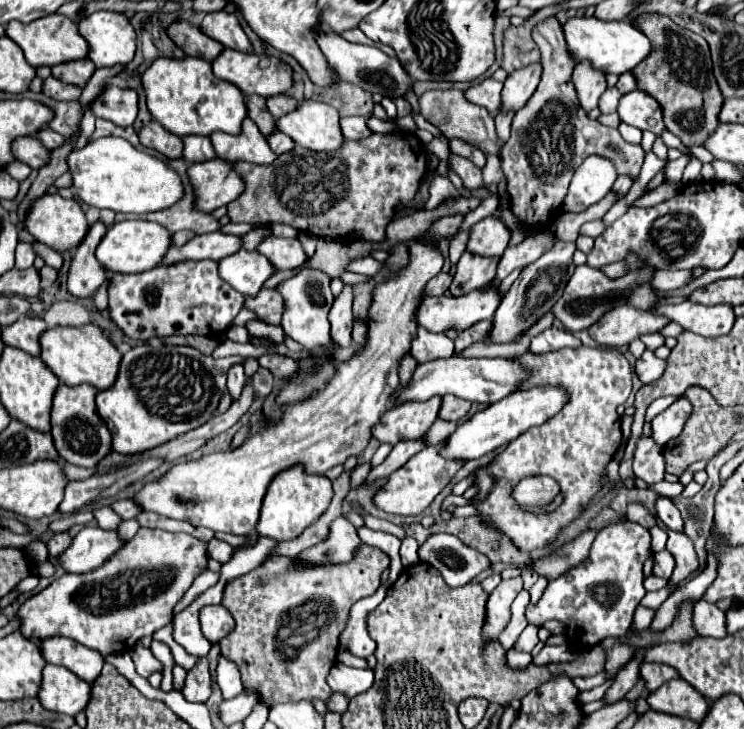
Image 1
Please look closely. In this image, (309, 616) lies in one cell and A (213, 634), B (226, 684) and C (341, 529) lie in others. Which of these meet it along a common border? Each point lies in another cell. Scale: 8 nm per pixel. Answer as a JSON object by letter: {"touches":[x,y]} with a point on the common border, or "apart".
{"A":{"touches":[232,618]},"B":{"touches":[236,666]},"C":{"touches":[329,563]}}

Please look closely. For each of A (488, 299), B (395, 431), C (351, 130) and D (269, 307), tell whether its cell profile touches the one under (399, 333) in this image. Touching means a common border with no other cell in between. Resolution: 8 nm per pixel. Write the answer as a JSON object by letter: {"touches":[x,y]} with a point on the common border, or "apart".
{"A":{"touches":[416,309]},"B":{"touches":[377,422]},"C":"apart","D":"apart"}

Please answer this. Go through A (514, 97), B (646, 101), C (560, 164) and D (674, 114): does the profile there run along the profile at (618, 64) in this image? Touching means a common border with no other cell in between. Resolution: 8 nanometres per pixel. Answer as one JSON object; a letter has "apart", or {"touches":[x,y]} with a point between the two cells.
{"A":"apart","B":"apart","C":{"touches":[566,47]},"D":{"touches":[648,40]}}

